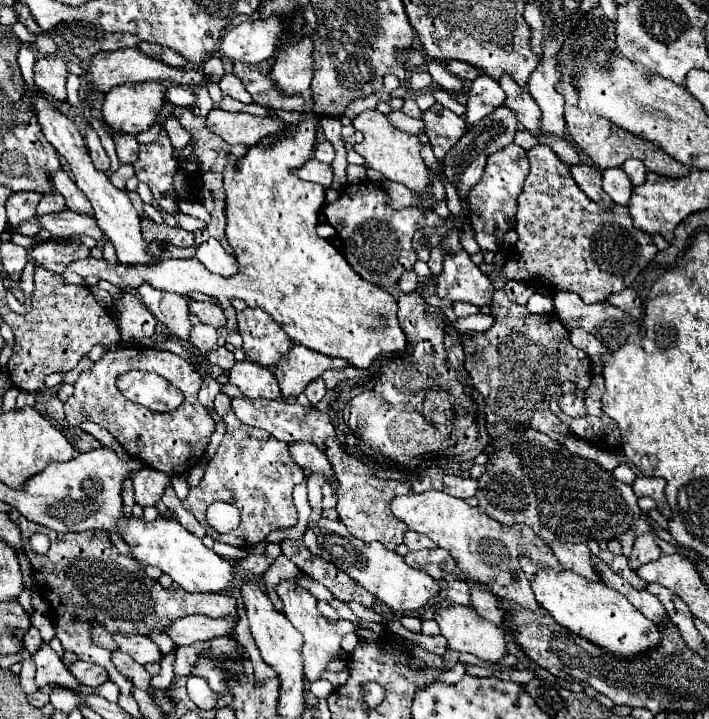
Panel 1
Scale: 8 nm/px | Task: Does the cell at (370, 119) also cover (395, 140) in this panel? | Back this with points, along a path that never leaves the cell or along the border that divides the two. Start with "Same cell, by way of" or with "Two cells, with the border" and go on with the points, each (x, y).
Same cell, by way of (380, 135)

